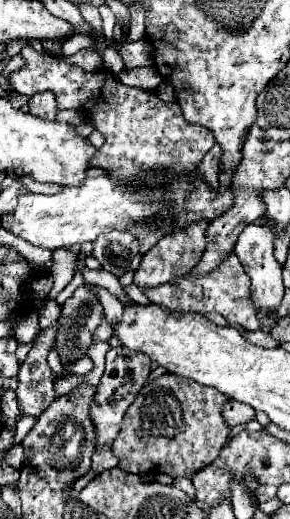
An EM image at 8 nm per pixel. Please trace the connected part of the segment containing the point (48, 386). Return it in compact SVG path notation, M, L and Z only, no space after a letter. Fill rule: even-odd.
M56 321L50 329L40 331L26 361L20 365L16 395L18 407L26 415L42 415L42 411L46 411L54 401L54 379L46 357L54 349L58 325L60 323Z

